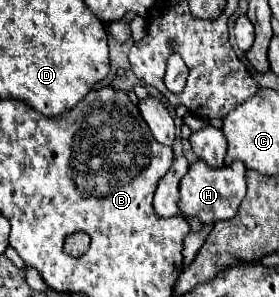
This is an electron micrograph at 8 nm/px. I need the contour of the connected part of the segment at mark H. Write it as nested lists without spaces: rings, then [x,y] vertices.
[[[197,160],[189,166],[189,172],[181,178],[181,200],[179,208],[183,214],[199,218],[203,224],[215,224],[217,220],[231,220],[239,204],[245,196],[245,164],[241,160],[235,160],[231,166],[223,168],[211,168],[203,160]]]

